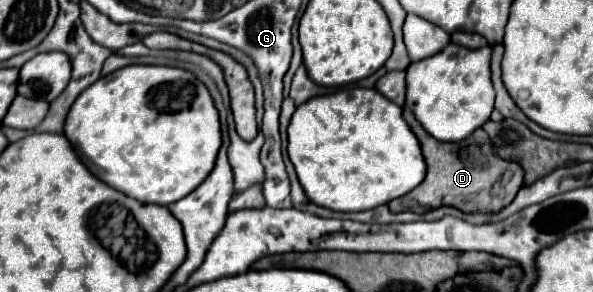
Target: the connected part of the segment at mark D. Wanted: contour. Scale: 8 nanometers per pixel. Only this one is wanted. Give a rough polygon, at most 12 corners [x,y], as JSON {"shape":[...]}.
{"shape":[[403,108],[427,172],[391,212],[445,204],[499,212],[523,168],[493,152],[483,128],[439,142]]}

